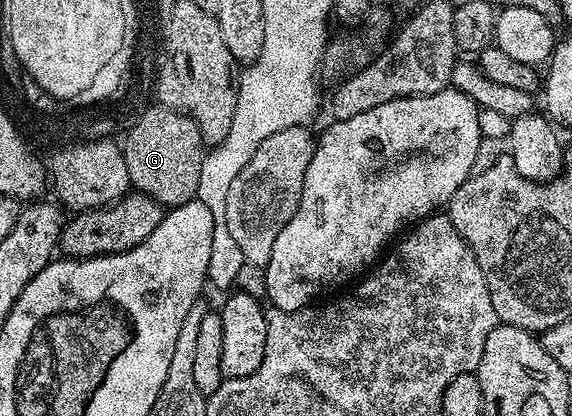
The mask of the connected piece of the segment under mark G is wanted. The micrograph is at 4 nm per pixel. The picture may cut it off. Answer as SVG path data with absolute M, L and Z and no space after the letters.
M149 106L123 139L129 183L134 189L155 198L166 209L178 208L194 199L199 186L199 170L207 151L199 126L190 116L164 106Z

